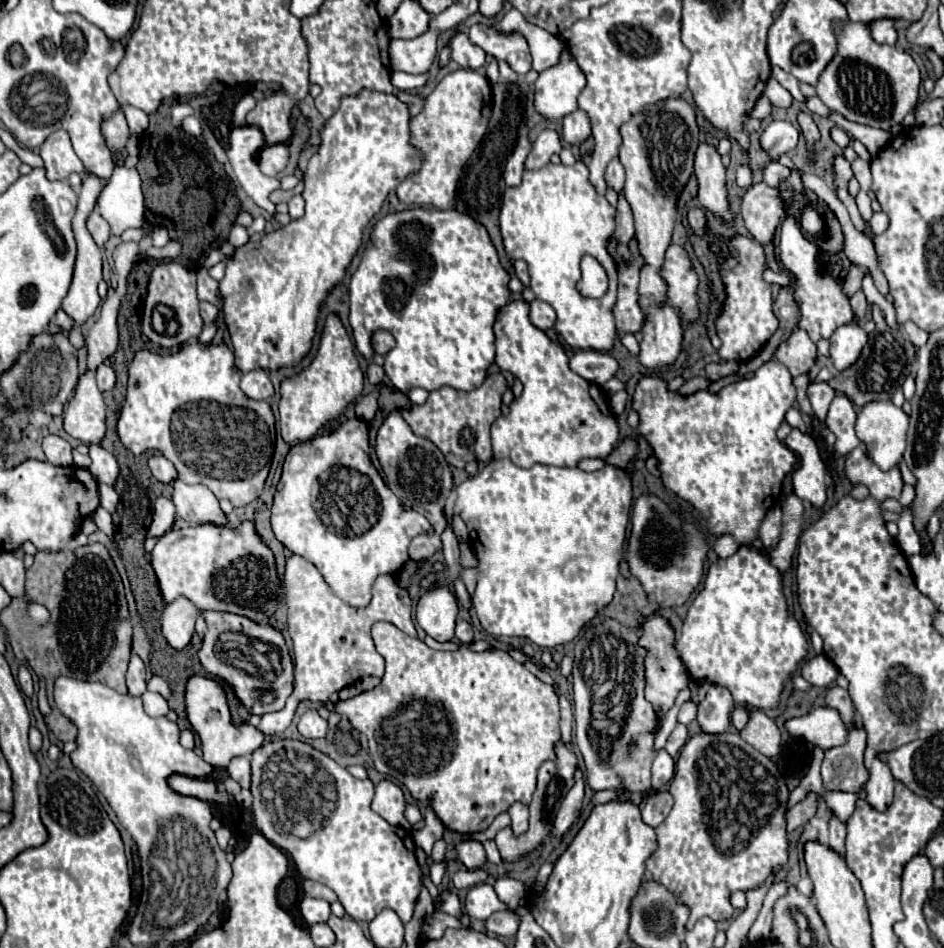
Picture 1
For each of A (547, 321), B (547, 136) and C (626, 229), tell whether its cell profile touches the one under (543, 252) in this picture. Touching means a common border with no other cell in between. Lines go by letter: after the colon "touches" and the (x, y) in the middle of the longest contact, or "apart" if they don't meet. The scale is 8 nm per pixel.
A: touches (552, 308)
B: touches (536, 169)
C: touches (615, 222)

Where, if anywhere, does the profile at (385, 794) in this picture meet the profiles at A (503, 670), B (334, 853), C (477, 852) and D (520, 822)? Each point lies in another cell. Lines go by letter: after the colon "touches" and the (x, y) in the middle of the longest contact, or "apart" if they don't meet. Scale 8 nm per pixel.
A: touches (393, 781)
B: touches (377, 812)
C: apart
D: apart

